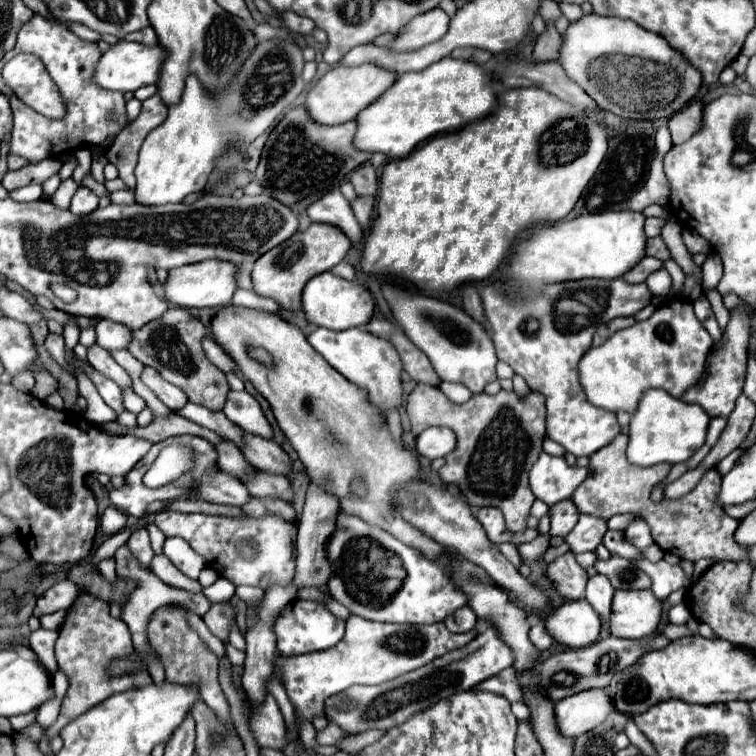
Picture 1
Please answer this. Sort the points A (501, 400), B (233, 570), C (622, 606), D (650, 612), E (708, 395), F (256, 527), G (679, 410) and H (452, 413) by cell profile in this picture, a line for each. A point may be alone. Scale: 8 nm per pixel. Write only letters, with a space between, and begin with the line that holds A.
A H
B F
C D
E
G

